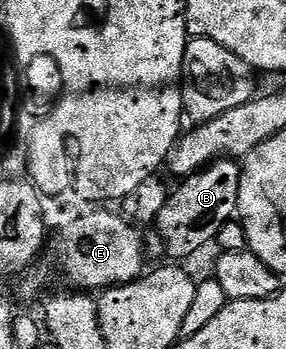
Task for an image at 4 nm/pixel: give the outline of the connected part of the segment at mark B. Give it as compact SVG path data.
M219 159L191 173L179 184L182 185L179 189L175 188L171 192L156 222L158 237L170 256L167 258L190 257L217 238L218 228L232 220L238 212L241 174L242 167L237 160Z

